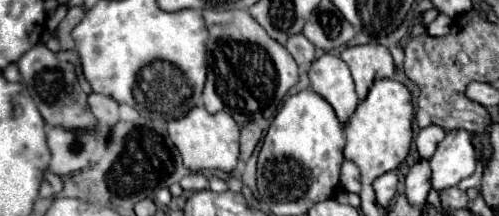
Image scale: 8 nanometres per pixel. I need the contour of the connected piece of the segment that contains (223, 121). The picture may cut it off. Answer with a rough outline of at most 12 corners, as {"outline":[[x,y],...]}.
{"outline":[[203,107],[169,121],[183,165],[233,173],[239,125]]}

